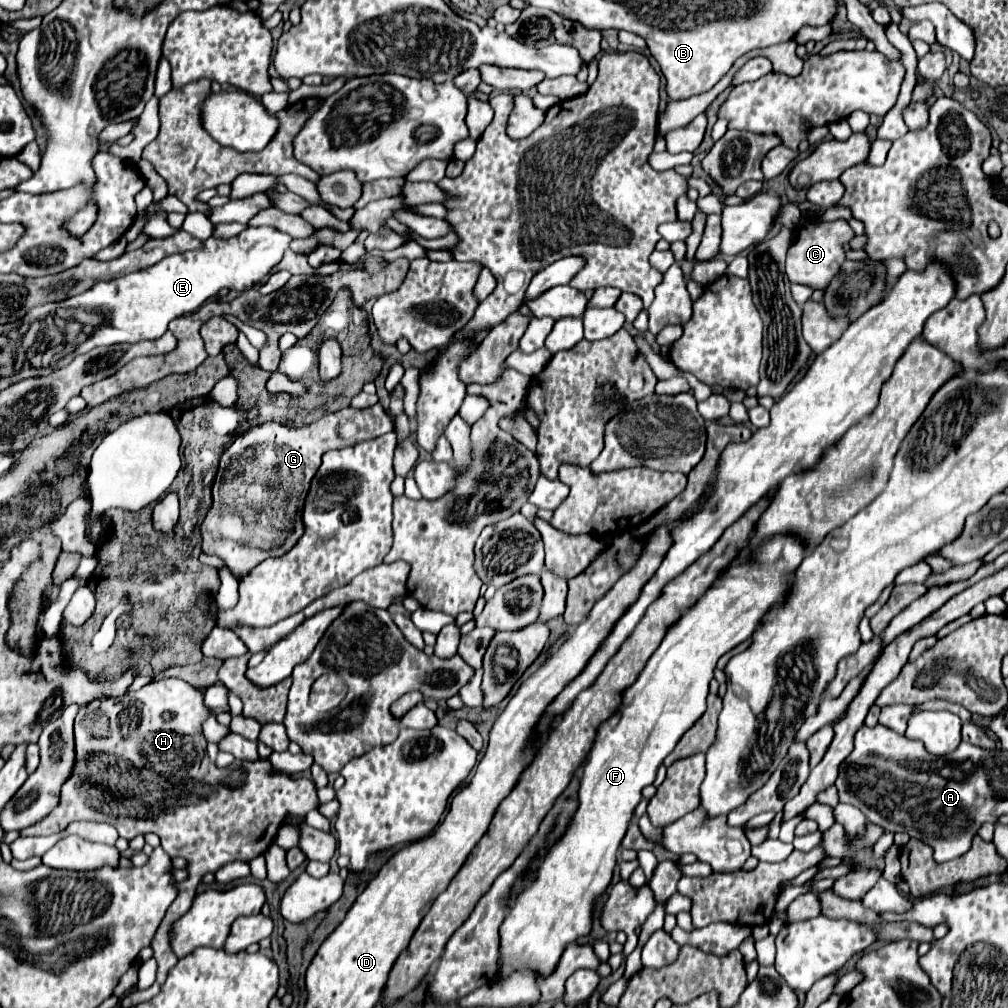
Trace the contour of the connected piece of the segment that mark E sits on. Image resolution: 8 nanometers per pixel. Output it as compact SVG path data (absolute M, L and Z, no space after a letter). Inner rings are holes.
M246 227L240 235L234 235L230 239L210 237L196 251L170 255L144 271L96 283L82 295L62 301L60 307L82 307L84 311L100 309L104 313L104 323L98 329L94 329L88 343L78 345L72 353L60 359L58 367L66 367L76 355L90 351L96 345L138 343L146 339L158 339L166 333L168 323L172 319L200 309L200 305L212 299L220 289L248 291L250 287L256 287L282 259L290 241L290 235L274 227Z

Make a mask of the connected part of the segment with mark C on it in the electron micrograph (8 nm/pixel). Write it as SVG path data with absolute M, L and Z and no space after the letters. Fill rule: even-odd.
M846 219L836 221L820 221L820 223L806 223L796 227L796 237L786 255L786 275L792 283L808 285L814 289L824 289L830 281L840 273L842 263L846 261L844 243L854 239L854 231Z

